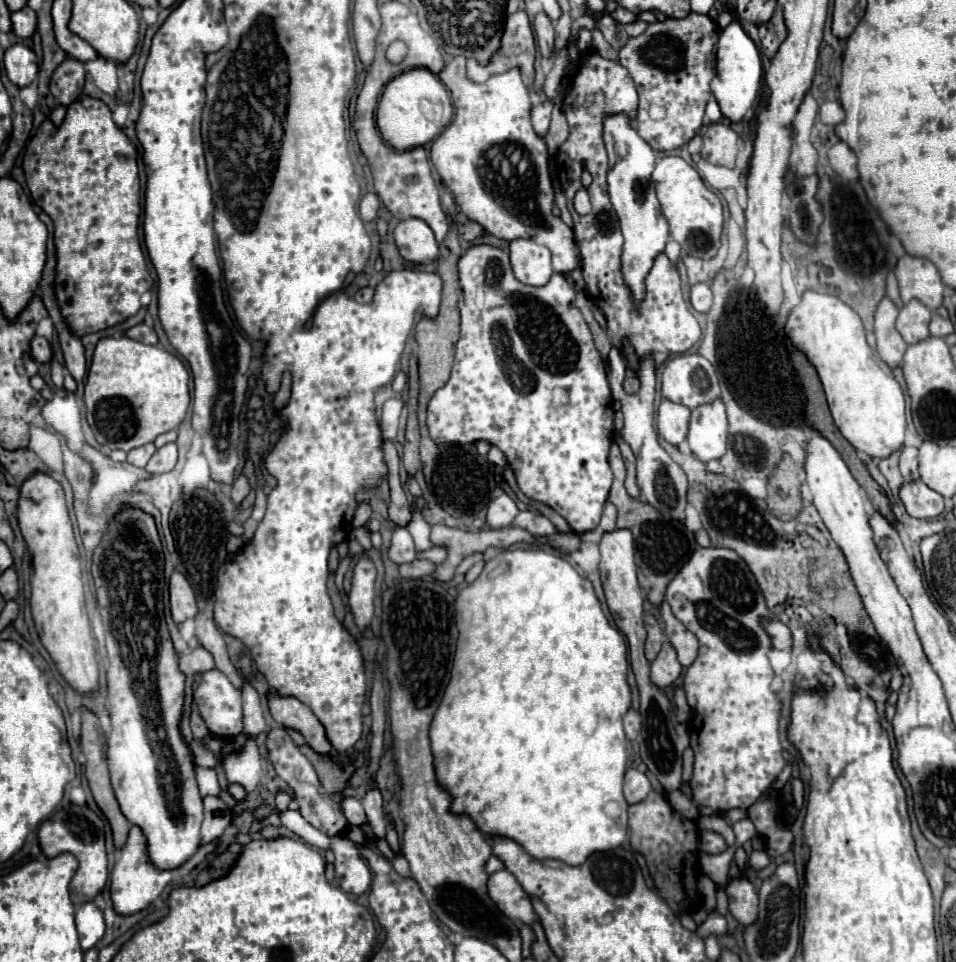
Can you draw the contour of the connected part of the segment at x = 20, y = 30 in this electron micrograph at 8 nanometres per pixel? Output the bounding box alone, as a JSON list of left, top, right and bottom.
[12,8,36,38]

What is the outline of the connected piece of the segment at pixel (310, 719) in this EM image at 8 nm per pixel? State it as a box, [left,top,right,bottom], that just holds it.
[268,694,334,756]

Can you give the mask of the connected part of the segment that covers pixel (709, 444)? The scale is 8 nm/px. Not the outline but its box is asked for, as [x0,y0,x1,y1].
[686,398,728,462]

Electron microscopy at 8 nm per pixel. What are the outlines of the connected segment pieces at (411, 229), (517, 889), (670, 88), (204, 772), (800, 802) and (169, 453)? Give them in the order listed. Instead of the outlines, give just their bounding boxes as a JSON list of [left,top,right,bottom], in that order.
[[394,218,438,264],[488,870,534,924],[618,12,718,150],[194,764,221,798],[790,778,805,809],[146,444,178,474]]

